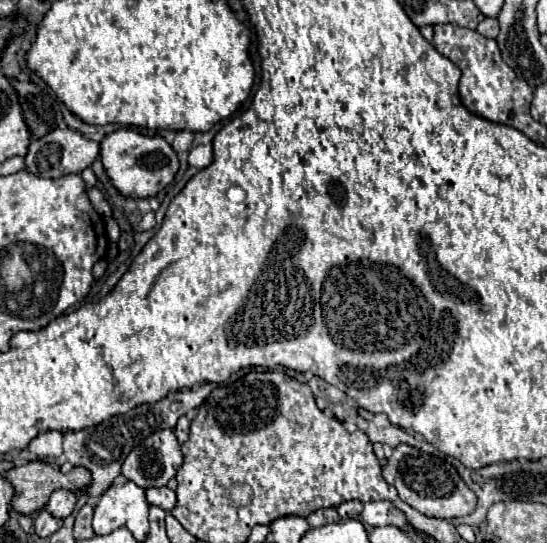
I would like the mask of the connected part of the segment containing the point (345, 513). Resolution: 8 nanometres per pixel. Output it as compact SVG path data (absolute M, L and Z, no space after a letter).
M350 500L350 502L344 502L338 506L338 514L342 520L350 520L350 518L358 518L362 512L362 504L356 502L356 500Z

